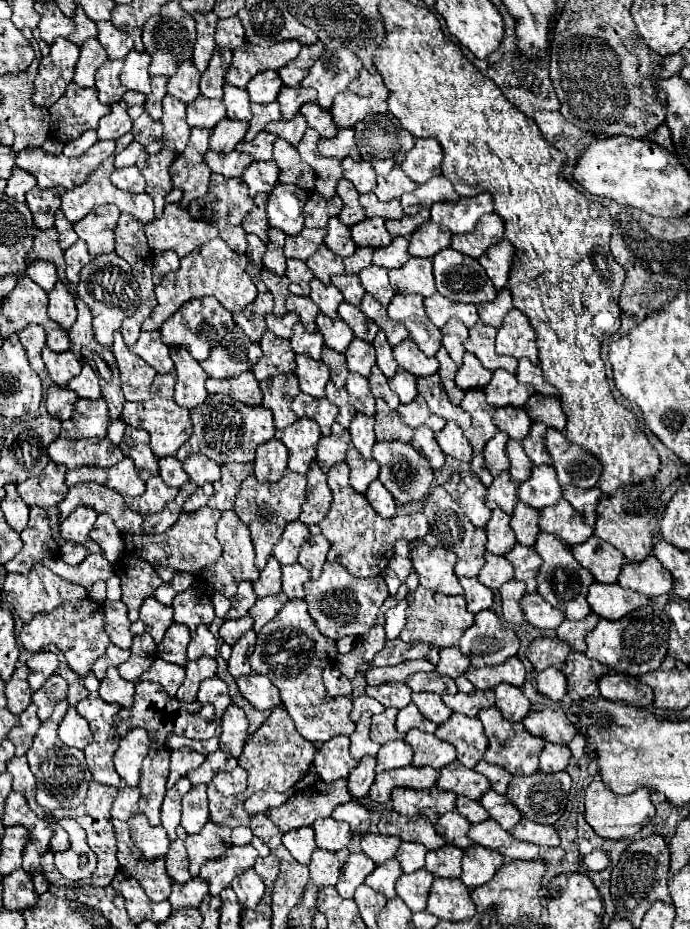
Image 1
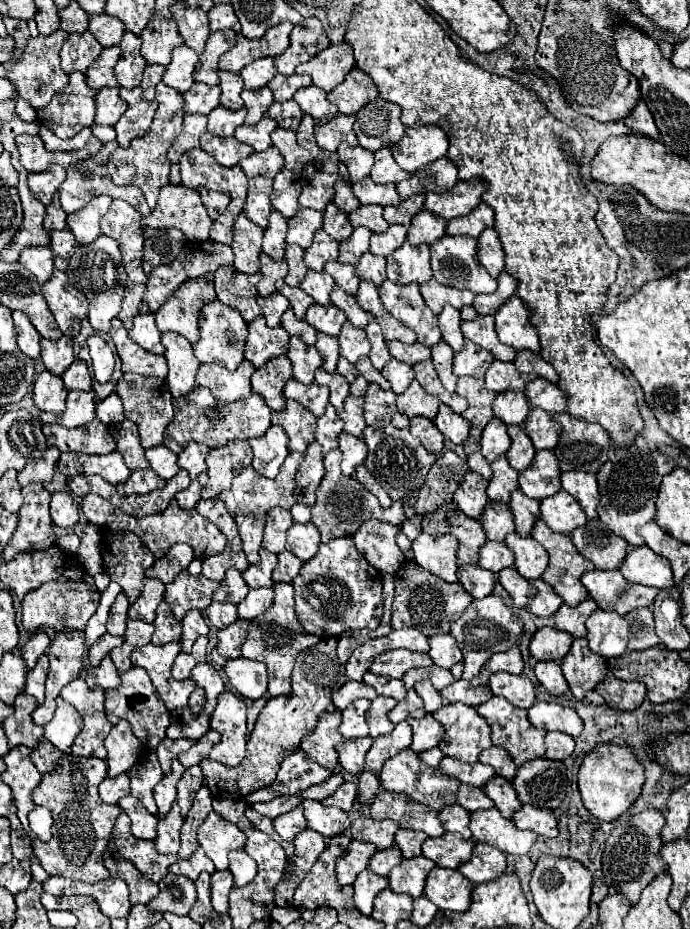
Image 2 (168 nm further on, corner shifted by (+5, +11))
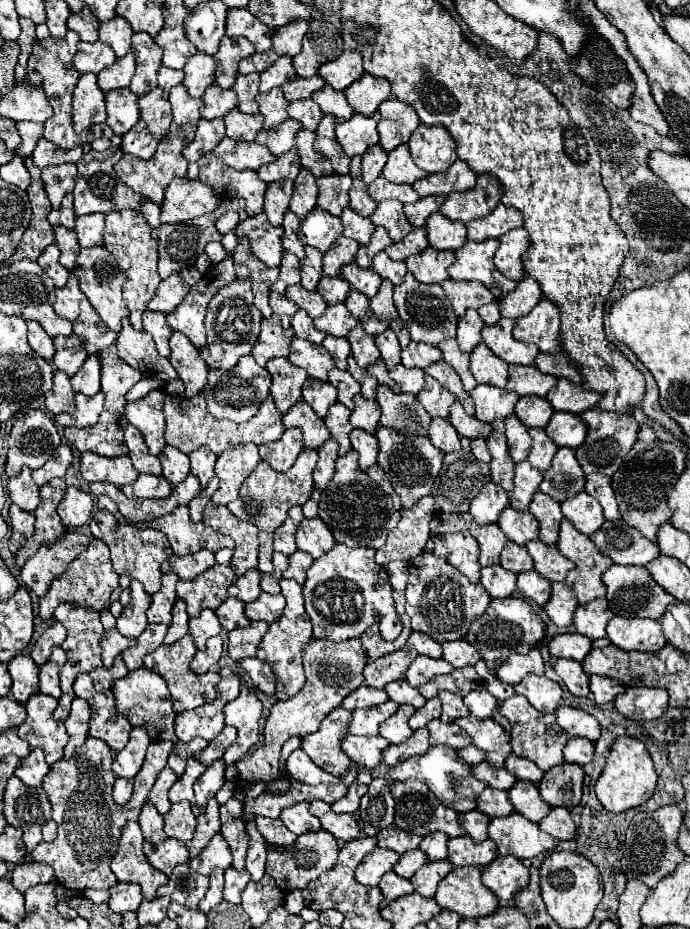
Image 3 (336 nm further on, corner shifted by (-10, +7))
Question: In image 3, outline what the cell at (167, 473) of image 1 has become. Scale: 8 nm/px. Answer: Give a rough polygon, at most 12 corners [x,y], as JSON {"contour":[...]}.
{"contour":[[180,449],[158,453],[162,475],[172,485],[186,479],[190,463]]}

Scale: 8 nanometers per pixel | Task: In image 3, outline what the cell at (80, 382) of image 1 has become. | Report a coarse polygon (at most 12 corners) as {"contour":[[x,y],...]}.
{"contour":[[90,355],[72,377],[72,389],[84,395],[100,391],[100,357]]}

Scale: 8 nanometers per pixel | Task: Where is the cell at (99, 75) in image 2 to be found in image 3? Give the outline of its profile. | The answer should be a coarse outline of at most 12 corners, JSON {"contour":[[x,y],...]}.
{"contour":[[134,55],[118,59],[98,73],[98,87],[108,93],[128,87],[136,69]]}

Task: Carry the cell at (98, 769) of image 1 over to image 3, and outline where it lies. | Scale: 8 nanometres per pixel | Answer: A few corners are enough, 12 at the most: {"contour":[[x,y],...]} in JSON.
{"contour":[[76,675],[74,693],[88,701],[88,735],[124,749],[132,725],[116,711],[110,691]]}

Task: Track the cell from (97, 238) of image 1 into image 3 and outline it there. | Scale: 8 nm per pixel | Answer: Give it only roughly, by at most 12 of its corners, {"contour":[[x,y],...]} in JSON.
{"contour":[[104,213],[76,217],[78,245],[102,245]]}

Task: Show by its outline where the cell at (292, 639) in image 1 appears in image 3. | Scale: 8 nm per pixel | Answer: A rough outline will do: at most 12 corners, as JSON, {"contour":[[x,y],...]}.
{"contour":[[280,581],[284,613],[256,657],[276,673],[276,697],[304,685],[302,645],[312,639],[302,587]]}

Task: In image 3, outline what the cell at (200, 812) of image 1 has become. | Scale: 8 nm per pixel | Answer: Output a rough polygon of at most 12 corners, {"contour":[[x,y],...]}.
{"contour":[[224,759],[206,767],[194,785],[194,815],[226,781]]}

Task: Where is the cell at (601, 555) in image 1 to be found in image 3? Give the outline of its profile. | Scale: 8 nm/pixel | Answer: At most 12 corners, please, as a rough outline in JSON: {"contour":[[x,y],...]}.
{"contour":[[604,521],[590,535],[618,565],[648,565],[660,557],[626,521]]}

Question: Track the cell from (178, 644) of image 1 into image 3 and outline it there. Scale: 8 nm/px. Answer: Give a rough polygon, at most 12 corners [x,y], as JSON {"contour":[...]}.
{"contour":[[182,599],[172,607],[172,623],[164,643],[172,645],[188,633],[188,613]]}

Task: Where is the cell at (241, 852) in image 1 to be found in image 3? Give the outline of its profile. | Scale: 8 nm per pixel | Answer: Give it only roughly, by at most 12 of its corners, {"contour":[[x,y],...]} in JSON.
{"contour":[[242,803],[220,807],[220,833],[228,841],[232,867],[244,869],[248,833]]}

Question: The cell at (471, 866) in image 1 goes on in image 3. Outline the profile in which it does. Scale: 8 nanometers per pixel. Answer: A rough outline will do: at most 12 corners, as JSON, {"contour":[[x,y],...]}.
{"contour":[[496,857],[482,883],[502,901],[528,885],[528,869],[516,857]]}

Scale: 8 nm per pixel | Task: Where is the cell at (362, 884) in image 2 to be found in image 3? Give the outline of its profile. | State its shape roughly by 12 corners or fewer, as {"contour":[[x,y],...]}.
{"contour":[[394,871],[382,877],[382,907],[390,901],[414,893],[408,879]]}

